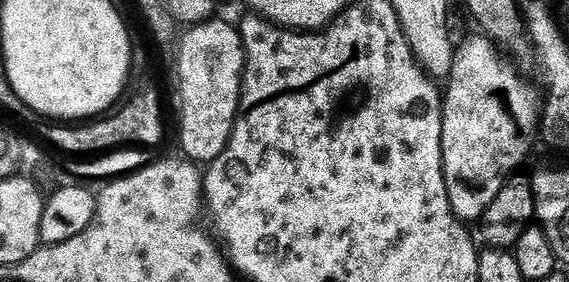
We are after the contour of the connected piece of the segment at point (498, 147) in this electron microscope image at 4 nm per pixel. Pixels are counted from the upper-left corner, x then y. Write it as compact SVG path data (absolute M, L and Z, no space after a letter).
M476 36L456 46L441 102L441 162L447 195L454 215L466 223L480 222L495 195L499 195L506 181L528 159L533 137L535 141L539 133L539 101L533 98L532 87L513 74L512 67L497 54L498 46L490 38Z

